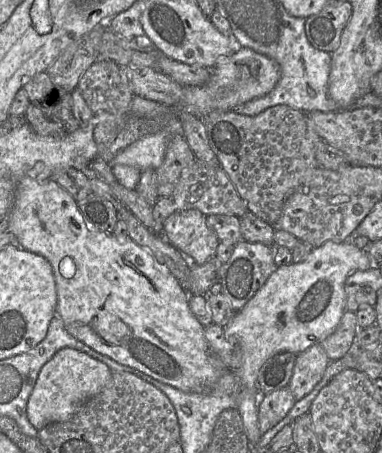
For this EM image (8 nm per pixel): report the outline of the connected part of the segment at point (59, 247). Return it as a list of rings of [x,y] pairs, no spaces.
[[[30,177],[22,178],[16,188],[14,205],[10,213],[7,230],[16,235],[20,247],[43,256],[51,264],[58,295],[57,315],[62,318],[65,328],[75,338],[122,365],[138,369],[150,377],[184,392],[206,391],[220,379],[223,374],[223,363],[209,347],[204,336],[205,327],[192,314],[188,302],[189,294],[182,288],[180,283],[166,267],[160,265],[149,252],[132,240],[120,242],[112,234],[91,230],[78,209],[77,201],[56,181],[53,179],[37,181]]]

